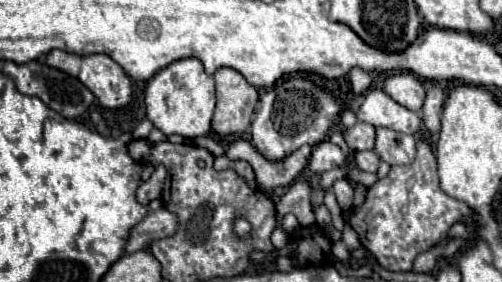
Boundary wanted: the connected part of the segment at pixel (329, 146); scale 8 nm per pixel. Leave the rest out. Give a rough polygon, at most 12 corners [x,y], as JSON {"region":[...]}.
{"region":[[326,139],[314,145],[308,169],[322,175],[344,165],[340,147]]}

